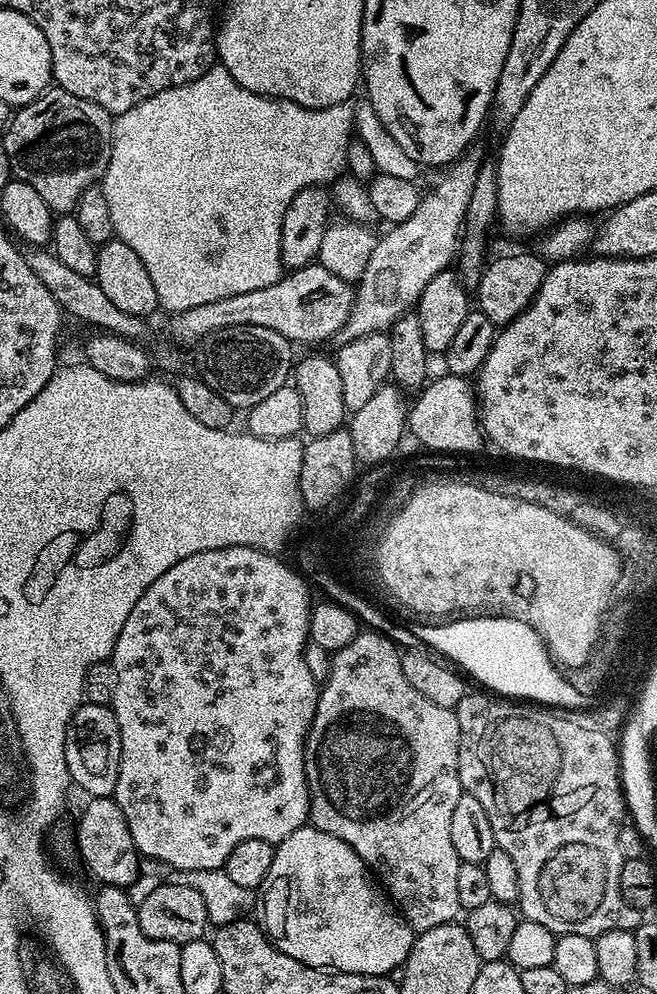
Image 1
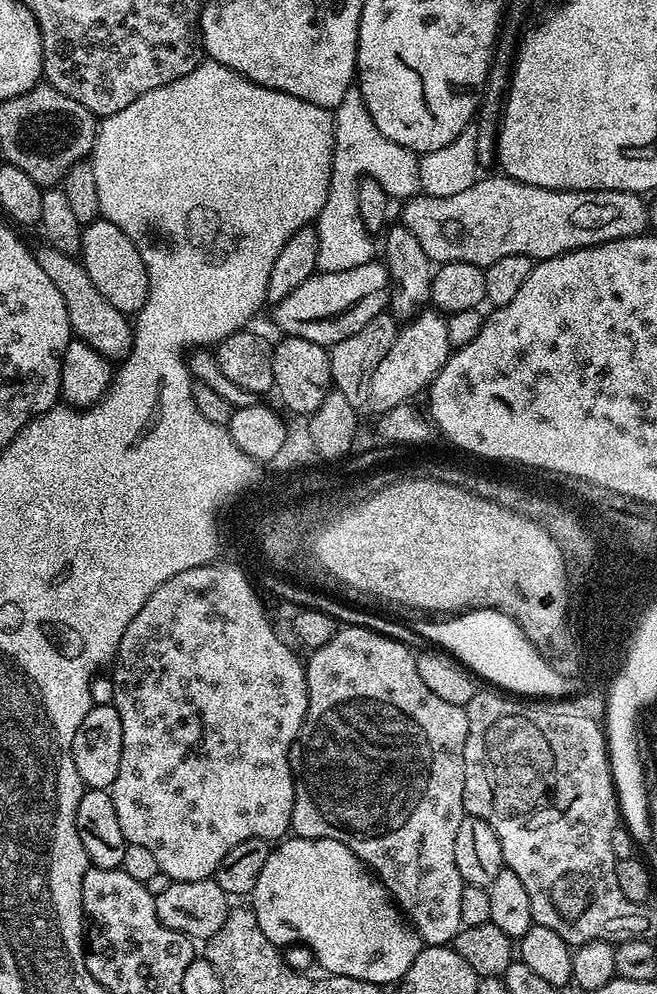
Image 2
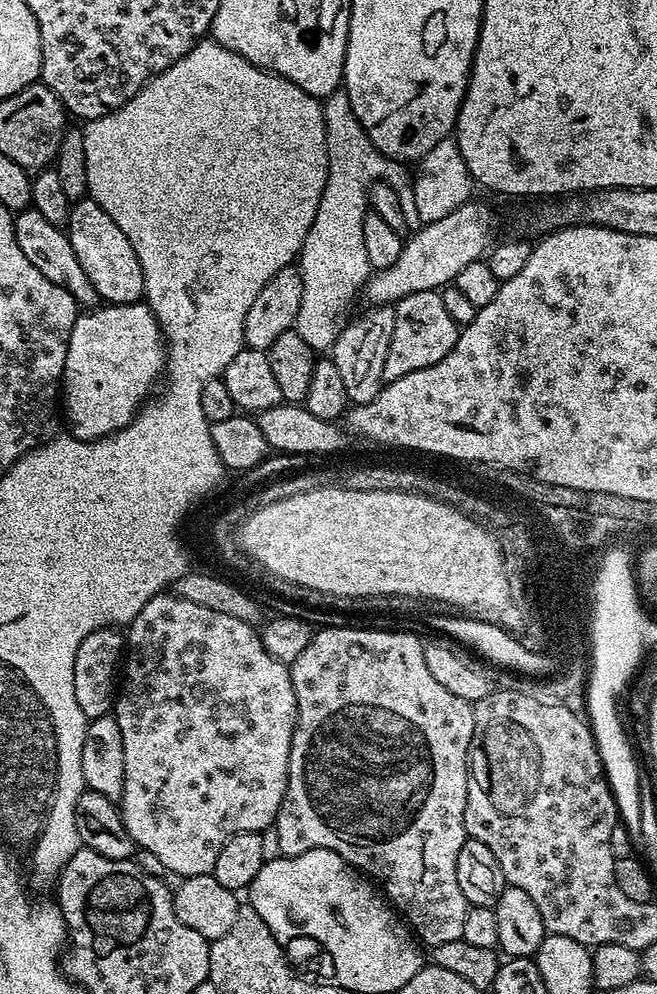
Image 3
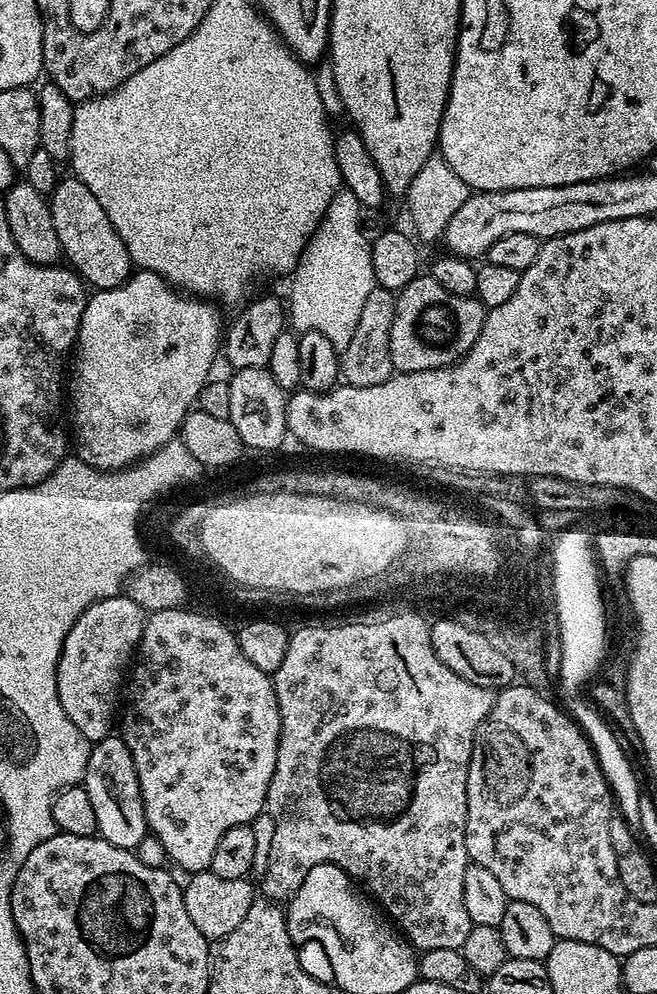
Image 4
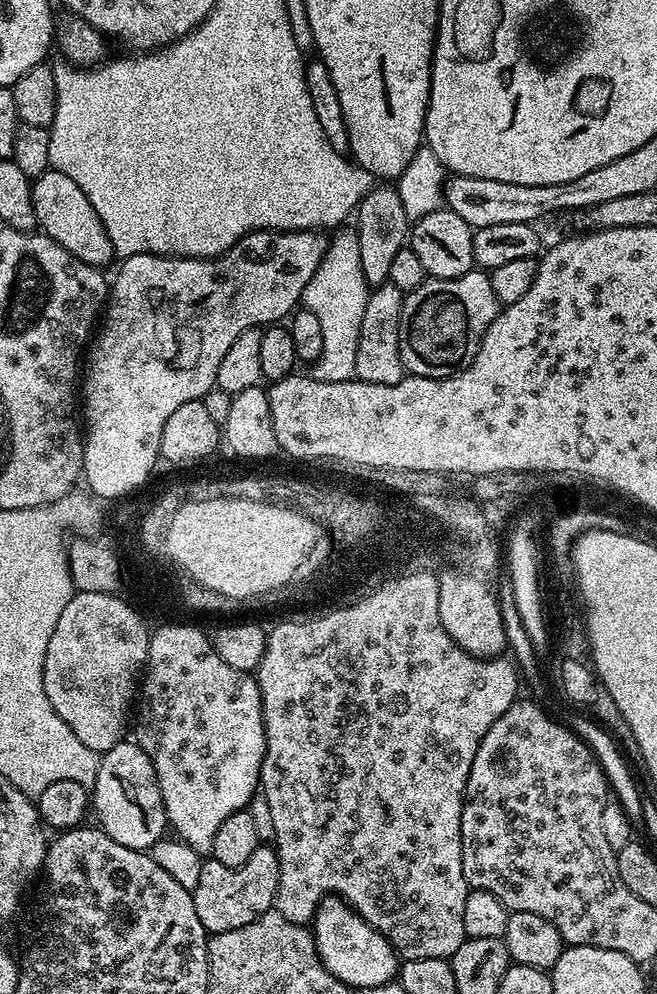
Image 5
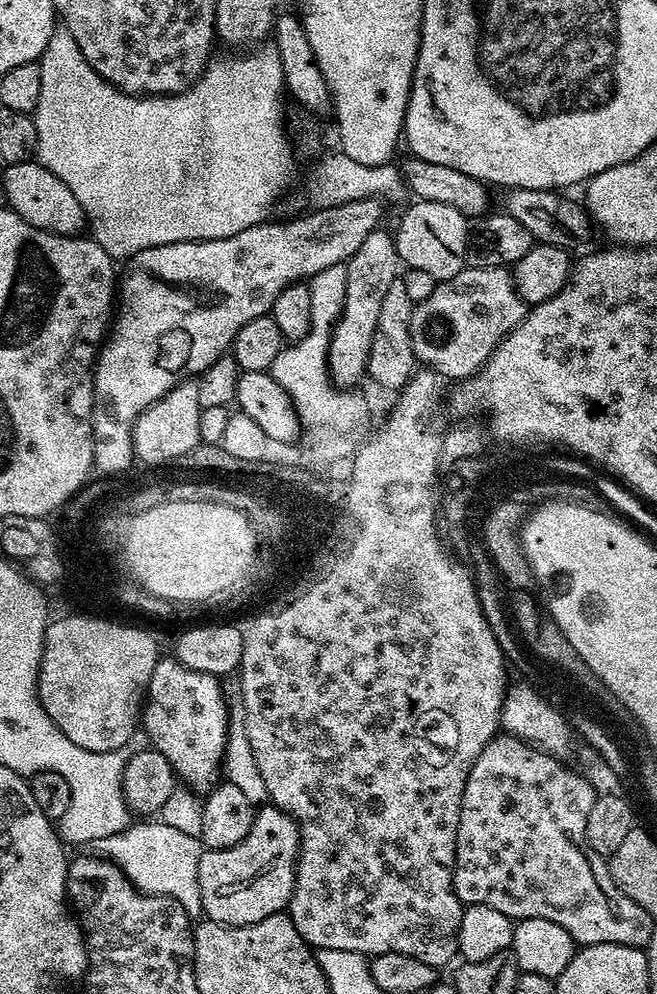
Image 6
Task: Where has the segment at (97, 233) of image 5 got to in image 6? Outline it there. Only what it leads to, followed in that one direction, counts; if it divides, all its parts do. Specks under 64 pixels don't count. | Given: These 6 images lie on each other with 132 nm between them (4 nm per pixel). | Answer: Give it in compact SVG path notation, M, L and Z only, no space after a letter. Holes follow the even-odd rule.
M35 159L21 164L10 164L3 169L4 196L7 207L17 212L30 226L38 230L53 232L55 236L74 236L83 233L86 228L86 217L78 198L62 178L50 174Z

